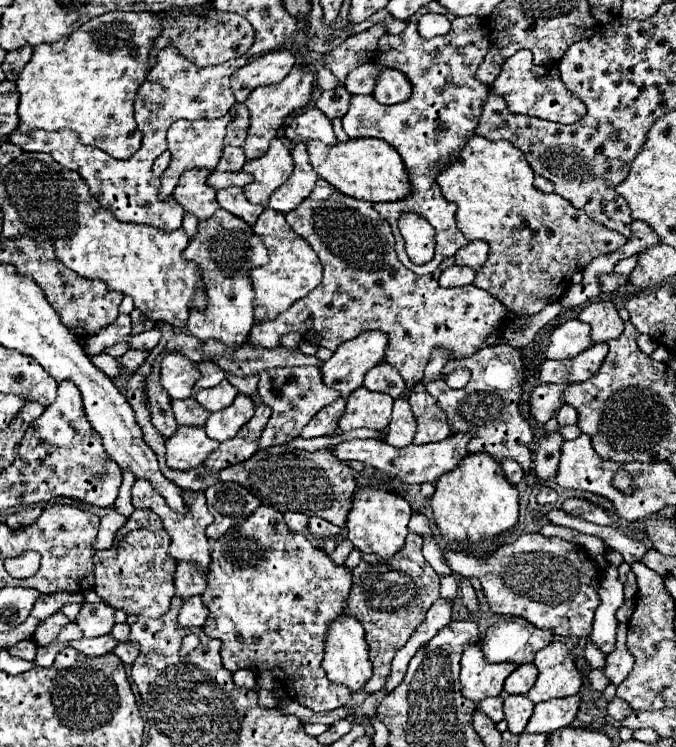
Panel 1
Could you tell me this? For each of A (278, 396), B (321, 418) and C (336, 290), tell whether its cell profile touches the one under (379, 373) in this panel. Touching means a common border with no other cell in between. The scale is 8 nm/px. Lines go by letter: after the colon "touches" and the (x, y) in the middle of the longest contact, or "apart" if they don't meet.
A: apart
B: apart
C: touches (399, 373)

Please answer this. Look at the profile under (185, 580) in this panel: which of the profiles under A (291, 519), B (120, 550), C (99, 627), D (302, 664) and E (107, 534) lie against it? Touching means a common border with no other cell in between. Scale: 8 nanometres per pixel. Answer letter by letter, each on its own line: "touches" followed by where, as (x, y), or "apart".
A: apart
B: touches (173, 579)
C: apart
D: touches (206, 584)
E: apart

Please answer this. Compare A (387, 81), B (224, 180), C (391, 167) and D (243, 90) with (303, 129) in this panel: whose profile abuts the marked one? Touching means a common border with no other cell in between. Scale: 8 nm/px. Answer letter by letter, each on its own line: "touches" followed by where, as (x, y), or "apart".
A: apart
B: apart
C: touches (322, 141)
D: apart

